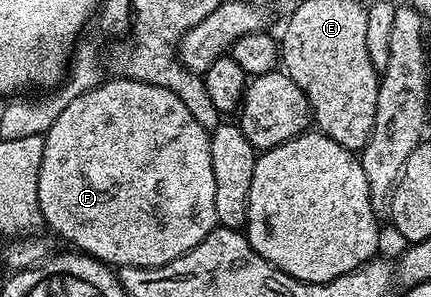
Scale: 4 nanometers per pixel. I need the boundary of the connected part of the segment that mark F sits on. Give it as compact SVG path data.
M124 77L106 78L95 89L75 97L59 117L55 117L55 125L45 132L43 145L43 163L39 165L39 209L45 218L45 227L53 230L61 239L70 243L70 248L98 259L100 263L112 265L114 268L123 267L158 267L167 265L183 253L195 249L207 233L218 226L215 213L215 169L211 169L211 145L209 144L210 132L195 117L191 117L187 105L175 97L165 87L151 85L144 79L127 79Z

